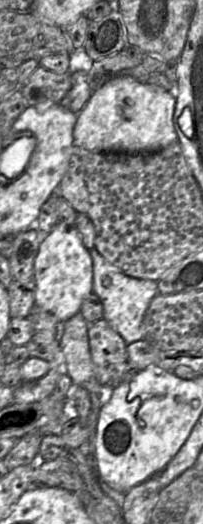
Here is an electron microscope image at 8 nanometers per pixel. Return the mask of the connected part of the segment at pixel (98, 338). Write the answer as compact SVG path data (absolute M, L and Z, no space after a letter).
M104 318L89 325L88 338L98 382L114 386L128 361L126 342Z

